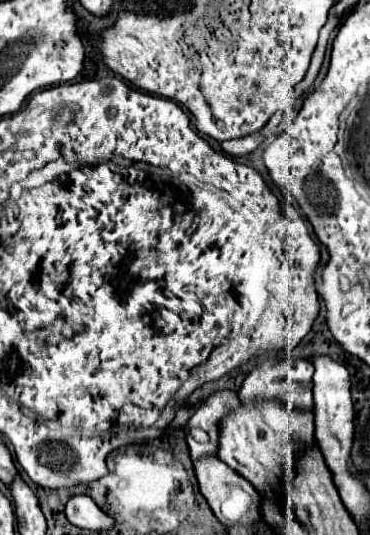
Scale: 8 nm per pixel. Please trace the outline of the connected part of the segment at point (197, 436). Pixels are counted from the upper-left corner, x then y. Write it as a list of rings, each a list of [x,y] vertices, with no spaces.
[[[217,390],[207,400],[203,400],[185,426],[185,440],[191,450],[191,458],[201,458],[205,454],[217,452],[219,420],[229,410],[229,406],[239,404],[237,392]]]

